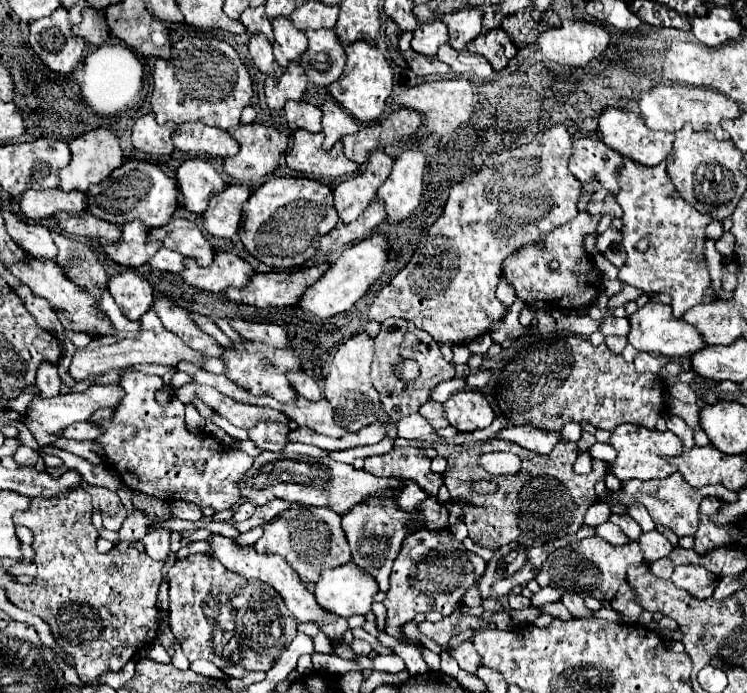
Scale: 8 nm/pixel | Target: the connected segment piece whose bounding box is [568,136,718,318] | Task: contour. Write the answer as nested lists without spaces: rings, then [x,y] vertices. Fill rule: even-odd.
[[[584,136],[574,140],[574,154],[568,162],[570,172],[582,182],[582,194],[592,194],[598,190],[608,190],[614,194],[616,202],[622,208],[622,246],[628,252],[626,264],[620,268],[618,278],[624,284],[630,284],[646,294],[668,294],[672,298],[672,312],[674,318],[682,318],[686,310],[690,310],[696,304],[708,304],[718,300],[718,294],[712,288],[708,262],[704,254],[706,246],[706,226],[712,222],[708,214],[700,214],[694,210],[686,200],[678,198],[678,190],[674,190],[674,184],[670,182],[666,174],[666,162],[660,162],[658,166],[642,166],[626,156],[618,156],[610,146],[606,146],[598,136]],[[640,238],[648,238],[650,246],[646,252],[638,252],[634,246]]]

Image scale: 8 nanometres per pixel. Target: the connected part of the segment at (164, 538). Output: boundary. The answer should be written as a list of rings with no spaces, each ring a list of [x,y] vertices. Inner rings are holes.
[[[158,530],[158,532],[146,534],[146,538],[142,538],[142,544],[144,544],[150,558],[164,562],[168,552],[170,552],[170,532]]]

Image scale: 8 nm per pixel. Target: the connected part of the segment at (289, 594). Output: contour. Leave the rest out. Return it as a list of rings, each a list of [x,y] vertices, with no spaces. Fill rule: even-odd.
[[[212,536],[208,538],[208,542],[212,544],[212,558],[218,558],[228,570],[244,576],[244,578],[256,578],[256,580],[262,580],[266,584],[270,584],[284,600],[286,608],[294,614],[296,622],[314,622],[320,632],[324,632],[330,642],[336,642],[344,636],[344,632],[348,630],[348,622],[344,618],[338,618],[336,614],[330,614],[328,610],[322,610],[314,598],[314,594],[306,588],[306,584],[300,582],[298,574],[280,558],[280,556],[260,556],[254,552],[254,548],[240,548],[234,544],[234,540],[230,538],[224,538],[224,536]]]

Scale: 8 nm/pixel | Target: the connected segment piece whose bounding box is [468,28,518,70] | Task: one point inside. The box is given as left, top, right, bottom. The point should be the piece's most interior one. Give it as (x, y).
(495, 46)

